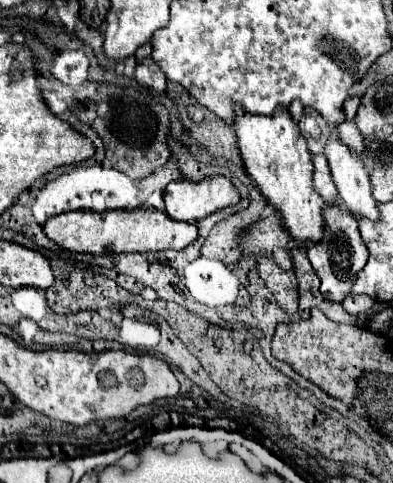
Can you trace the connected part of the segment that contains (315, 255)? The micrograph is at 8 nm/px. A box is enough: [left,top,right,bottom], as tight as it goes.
[307,206,367,302]

